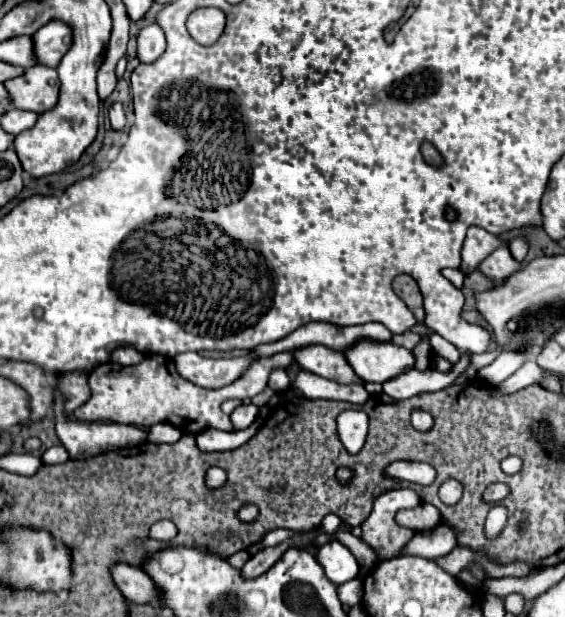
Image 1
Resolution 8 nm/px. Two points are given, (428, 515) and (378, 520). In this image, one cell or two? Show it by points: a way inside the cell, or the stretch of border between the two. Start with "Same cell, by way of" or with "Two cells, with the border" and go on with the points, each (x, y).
Two cells, with the border (416, 532), (399, 525), (395, 517), (400, 510), (417, 508), (422, 502)

